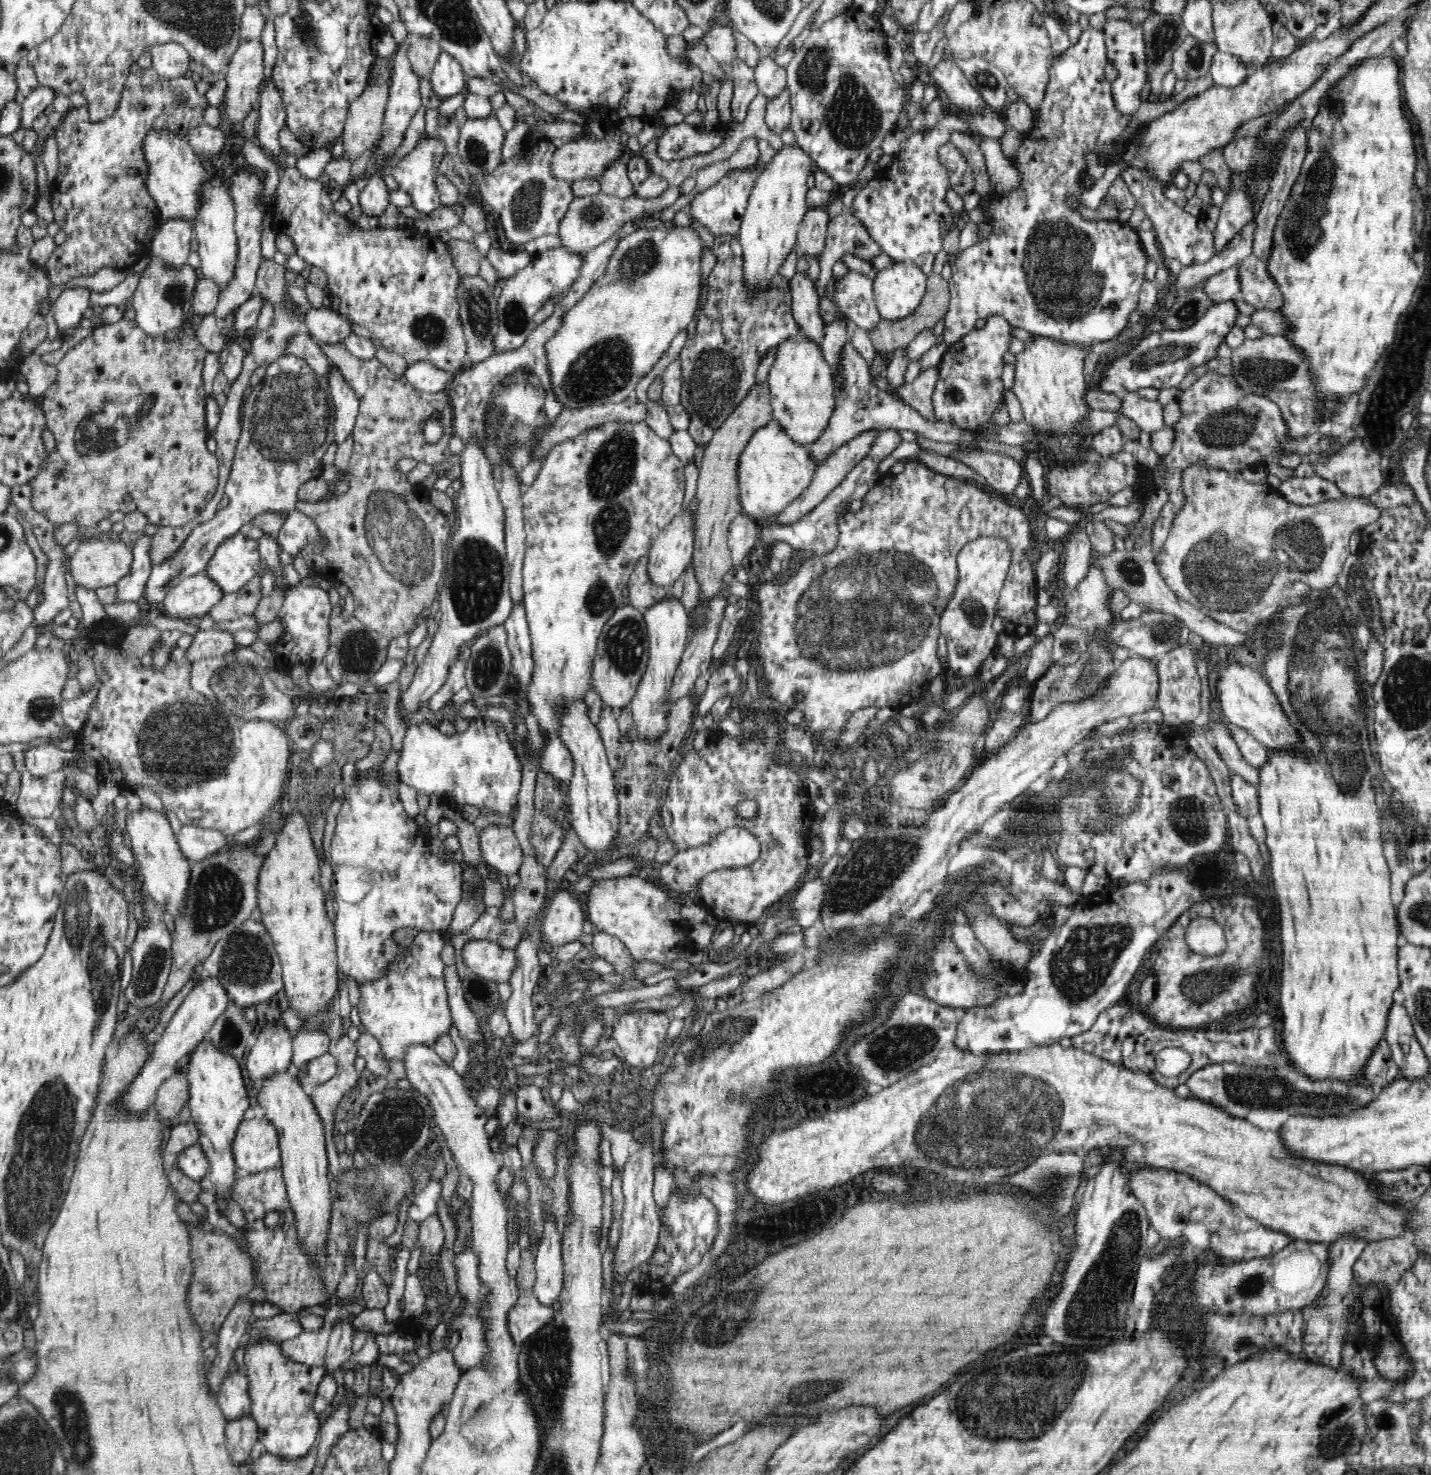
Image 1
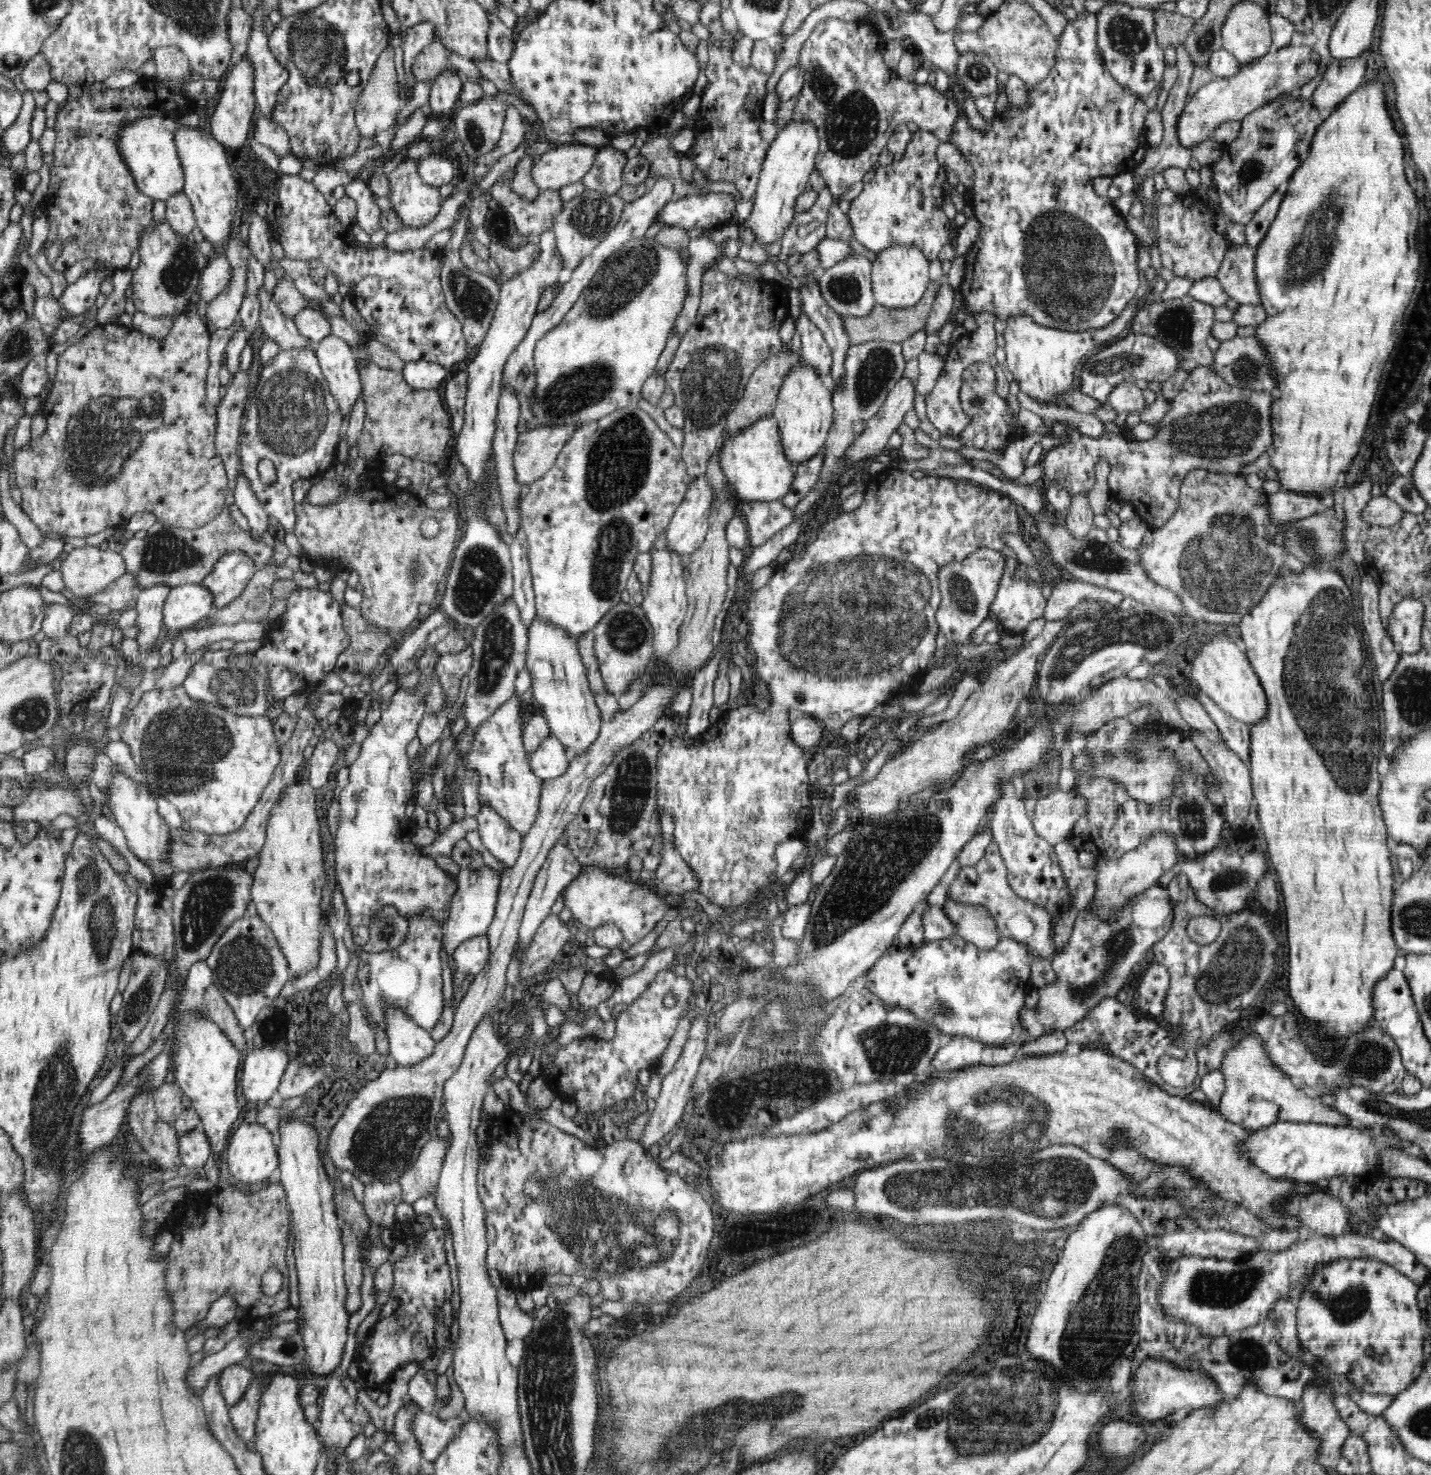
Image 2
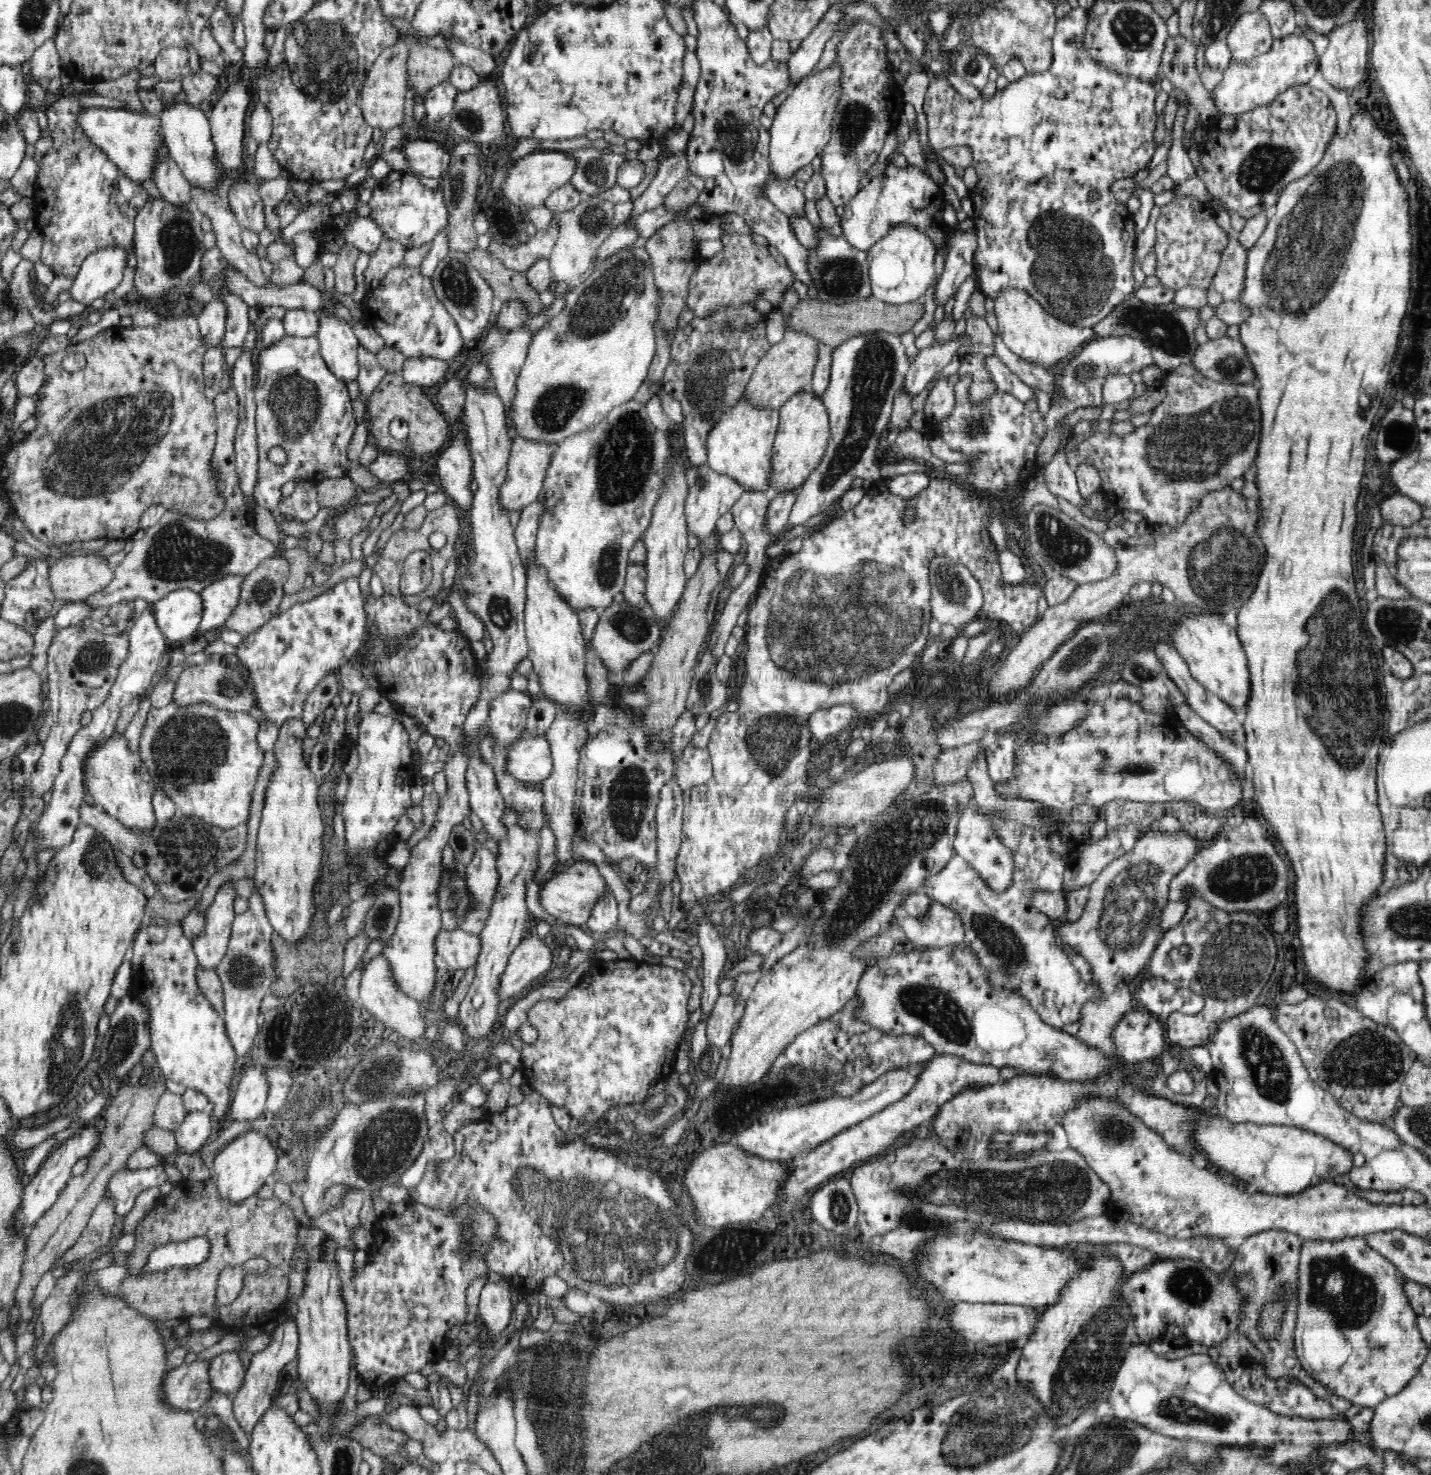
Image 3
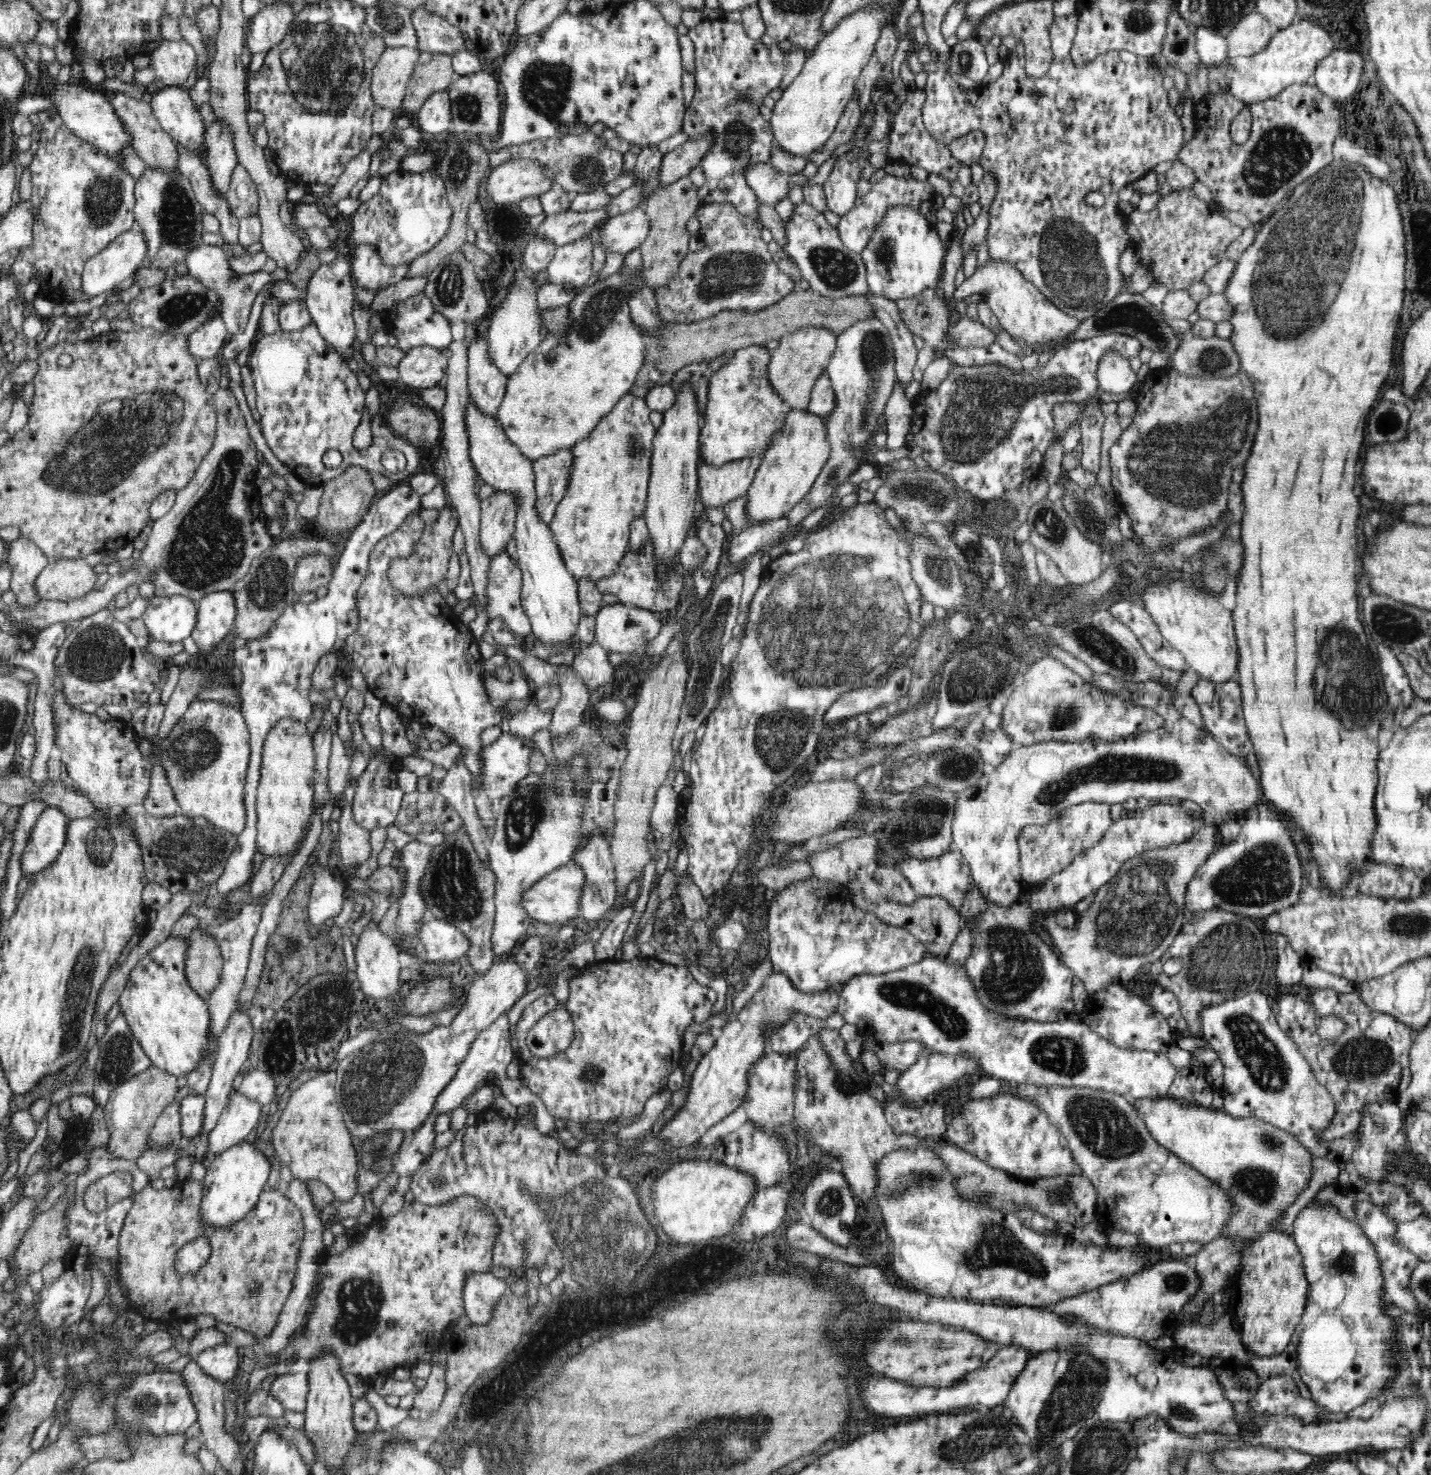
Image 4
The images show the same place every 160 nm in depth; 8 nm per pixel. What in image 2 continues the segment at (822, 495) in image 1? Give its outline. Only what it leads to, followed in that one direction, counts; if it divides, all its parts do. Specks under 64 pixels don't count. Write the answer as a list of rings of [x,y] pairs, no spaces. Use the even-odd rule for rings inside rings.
[[[902,376],[888,393],[879,412],[867,422],[866,429],[859,434],[855,444],[848,445],[848,469],[864,458],[876,458],[882,450],[888,448],[888,439],[898,430],[904,414],[913,406],[912,383]]]

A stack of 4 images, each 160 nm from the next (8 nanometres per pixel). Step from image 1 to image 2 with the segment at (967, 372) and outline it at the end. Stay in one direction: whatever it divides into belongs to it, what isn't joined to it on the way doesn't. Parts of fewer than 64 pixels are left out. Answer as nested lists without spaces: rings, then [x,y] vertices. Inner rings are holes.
[[[980,311],[973,315],[978,324],[976,331],[966,332],[958,340],[952,342],[948,352],[946,353],[942,372],[936,381],[932,392],[925,397],[925,407],[927,417],[930,422],[937,428],[942,435],[952,437],[960,434],[966,426],[968,426],[968,415],[962,409],[960,404],[960,389],[962,386],[963,372],[974,363],[988,363],[994,367],[996,373],[996,392],[1000,398],[1006,398],[1010,382],[1004,375],[1005,366],[996,361],[996,330],[994,322],[996,316],[994,313]]]

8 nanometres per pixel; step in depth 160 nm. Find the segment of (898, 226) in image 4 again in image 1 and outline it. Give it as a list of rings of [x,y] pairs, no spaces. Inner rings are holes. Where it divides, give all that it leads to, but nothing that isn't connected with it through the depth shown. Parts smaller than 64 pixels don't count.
[[[895,263],[873,278],[875,303],[881,318],[896,321],[910,316],[925,295],[927,275],[914,263]]]

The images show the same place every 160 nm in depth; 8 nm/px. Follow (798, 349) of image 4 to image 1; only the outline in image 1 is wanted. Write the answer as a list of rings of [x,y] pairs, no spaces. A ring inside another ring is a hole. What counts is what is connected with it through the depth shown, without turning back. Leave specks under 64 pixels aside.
[[[768,383],[754,384],[742,402],[736,406],[730,416],[715,430],[712,440],[705,448],[697,481],[696,497],[698,511],[696,514],[695,550],[693,551],[693,568],[699,583],[700,607],[693,611],[689,621],[689,634],[693,635],[703,629],[708,621],[708,602],[716,598],[716,594],[724,594],[722,578],[728,570],[733,568],[732,555],[727,546],[730,524],[734,518],[743,514],[740,505],[740,490],[737,482],[737,464],[742,450],[752,434],[768,422],[774,420],[771,409],[771,394]]]

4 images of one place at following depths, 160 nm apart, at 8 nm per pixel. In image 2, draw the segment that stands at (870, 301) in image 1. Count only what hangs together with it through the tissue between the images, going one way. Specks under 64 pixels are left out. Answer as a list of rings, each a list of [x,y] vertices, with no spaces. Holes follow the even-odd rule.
[[[856,253],[830,270],[820,270],[819,287],[824,300],[841,316],[866,316],[874,308],[871,285],[872,266],[868,258]]]

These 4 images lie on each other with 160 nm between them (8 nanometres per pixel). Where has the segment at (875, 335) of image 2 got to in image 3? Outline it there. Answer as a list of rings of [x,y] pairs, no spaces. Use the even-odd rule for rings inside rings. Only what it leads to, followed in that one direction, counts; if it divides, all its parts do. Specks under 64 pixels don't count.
[[[809,295],[799,300],[791,310],[789,319],[785,321],[785,328],[792,328],[803,333],[808,333],[822,341],[825,345],[836,347],[845,339],[853,335],[865,334],[876,330],[886,330],[896,336],[911,334],[912,327],[924,313],[922,301],[904,305],[892,305],[875,297],[868,296],[864,300],[856,300],[848,305],[836,305],[820,300],[812,300]]]

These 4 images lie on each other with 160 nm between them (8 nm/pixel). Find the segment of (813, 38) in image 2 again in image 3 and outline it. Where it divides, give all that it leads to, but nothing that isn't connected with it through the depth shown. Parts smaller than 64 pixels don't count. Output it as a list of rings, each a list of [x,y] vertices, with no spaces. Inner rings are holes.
[[[852,24],[850,30],[844,34],[844,38],[838,42],[836,59],[844,63],[842,85],[839,87],[840,96],[836,109],[836,118],[832,124],[832,138],[824,147],[819,157],[821,158],[821,173],[825,180],[826,194],[834,206],[846,206],[847,202],[861,189],[860,182],[880,156],[884,146],[884,140],[891,133],[892,118],[890,117],[890,94],[895,90],[891,83],[886,83],[886,72],[890,72],[888,56],[890,52],[882,38],[878,38],[878,32],[870,24]]]

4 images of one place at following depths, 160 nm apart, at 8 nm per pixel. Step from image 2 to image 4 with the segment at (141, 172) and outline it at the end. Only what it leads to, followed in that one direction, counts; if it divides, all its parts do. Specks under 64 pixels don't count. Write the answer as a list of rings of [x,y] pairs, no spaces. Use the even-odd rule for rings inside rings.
[[[50,84],[48,96],[52,96],[56,104],[57,113],[60,114],[64,125],[80,139],[90,142],[98,150],[104,151],[110,159],[120,163],[122,150],[130,146],[131,137],[128,135],[124,124],[121,124],[110,101],[104,92],[92,92],[88,88],[80,86],[68,86],[68,84]]]

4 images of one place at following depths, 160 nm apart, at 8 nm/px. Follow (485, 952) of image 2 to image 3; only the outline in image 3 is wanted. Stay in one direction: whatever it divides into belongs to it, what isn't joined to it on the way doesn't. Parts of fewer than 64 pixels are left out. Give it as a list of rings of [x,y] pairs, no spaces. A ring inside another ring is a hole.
[[[458,926],[454,930],[440,928],[436,938],[436,953],[444,966],[462,972],[475,968],[480,952],[480,937],[464,932]]]

